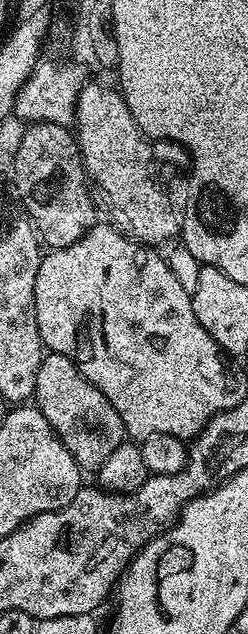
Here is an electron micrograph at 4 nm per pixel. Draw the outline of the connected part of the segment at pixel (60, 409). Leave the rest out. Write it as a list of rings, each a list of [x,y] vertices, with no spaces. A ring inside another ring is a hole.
[[[45,352],[42,363],[38,367],[38,379],[34,404],[46,415],[46,423],[62,439],[66,451],[74,455],[78,467],[82,471],[98,471],[106,458],[126,439],[122,419],[118,419],[118,411],[110,407],[110,399],[74,367],[70,359],[61,353]]]

